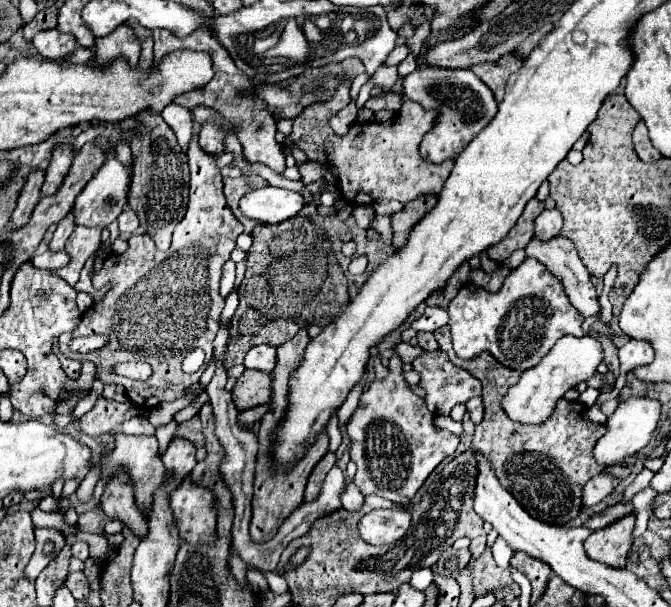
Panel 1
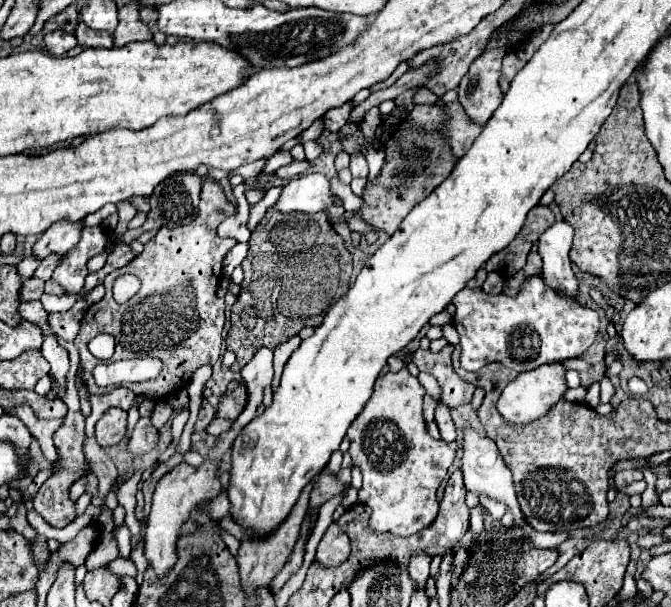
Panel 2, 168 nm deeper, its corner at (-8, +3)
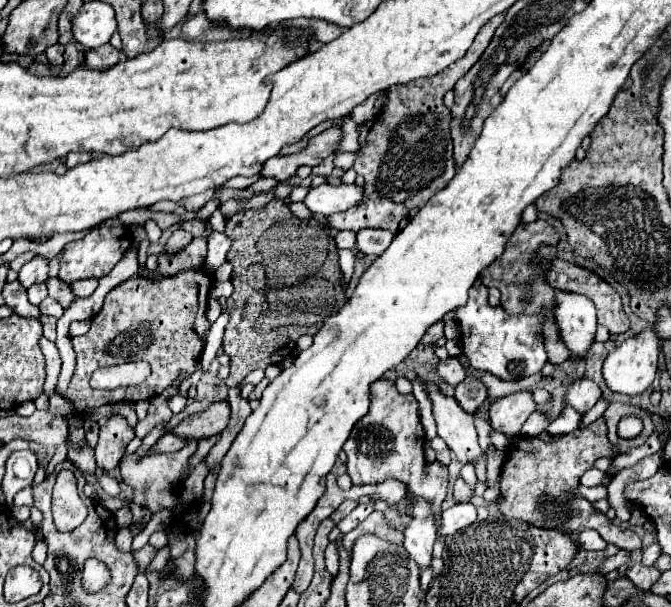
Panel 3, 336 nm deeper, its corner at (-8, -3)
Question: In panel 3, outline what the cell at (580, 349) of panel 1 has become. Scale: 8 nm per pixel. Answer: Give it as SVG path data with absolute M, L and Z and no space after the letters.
M528 391L510 393L490 405L490 425L494 431L516 437L524 421L534 413L536 403Z

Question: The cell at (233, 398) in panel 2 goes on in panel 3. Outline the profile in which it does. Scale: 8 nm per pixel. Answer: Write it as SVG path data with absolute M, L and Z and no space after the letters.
M218 401L218 403L212 403L208 409L204 409L202 413L190 415L188 419L180 421L176 427L170 429L170 433L188 441L190 439L200 441L222 433L224 427L228 425L228 419L230 419L228 401Z

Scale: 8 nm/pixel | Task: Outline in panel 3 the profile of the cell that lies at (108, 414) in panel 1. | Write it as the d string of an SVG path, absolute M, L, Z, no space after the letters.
M122 415L108 417L100 427L100 439L94 449L98 467L106 471L116 469L126 451L126 445L132 439L134 439L134 427L130 427Z

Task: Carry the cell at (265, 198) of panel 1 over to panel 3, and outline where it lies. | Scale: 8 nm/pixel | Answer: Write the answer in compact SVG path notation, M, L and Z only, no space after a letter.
M322 183L318 187L310 187L310 193L306 195L304 205L312 213L332 215L332 213L340 213L340 211L360 205L362 195L364 195L364 187L360 187L356 183L352 183L352 185Z

